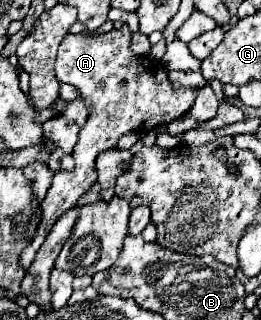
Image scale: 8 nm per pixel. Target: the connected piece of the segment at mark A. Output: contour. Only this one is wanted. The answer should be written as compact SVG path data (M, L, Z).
M122 25L120 29L112 29L112 31L102 33L98 37L90 37L90 35L82 35L82 33L76 33L76 35L68 33L58 47L56 77L60 83L70 83L80 91L84 103L88 105L90 117L88 117L86 125L80 129L76 149L72 151L76 169L54 173L52 185L50 185L44 201L40 203L42 221L36 229L34 239L20 253L20 265L24 271L30 269L40 245L44 243L46 235L50 233L56 219L64 213L64 209L74 207L76 199L96 183L94 159L98 157L100 151L116 147L118 139L128 131L146 133L158 125L166 125L166 123L174 121L184 111L188 111L194 103L194 89L192 87L182 87L178 91L172 91L168 71L164 69L164 65L160 61L140 57L130 51L128 25Z

